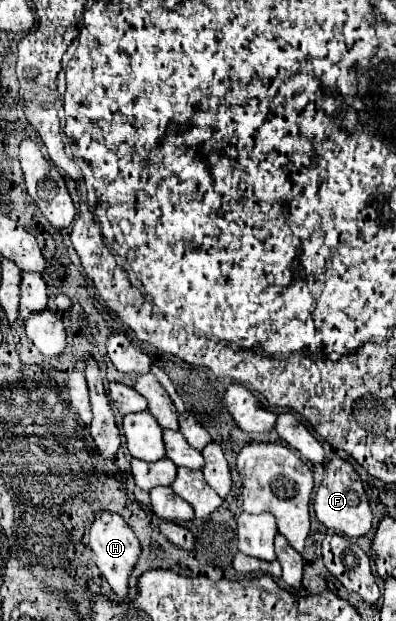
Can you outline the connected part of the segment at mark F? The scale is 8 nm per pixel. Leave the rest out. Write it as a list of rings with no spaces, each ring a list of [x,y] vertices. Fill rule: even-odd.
[[[333,456],[331,464],[329,464],[329,468],[325,472],[323,484],[315,492],[313,508],[315,508],[317,520],[323,526],[327,526],[329,530],[333,530],[337,534],[343,534],[347,538],[361,538],[373,528],[373,514],[371,514],[369,498],[367,498],[367,494],[363,490],[361,478],[355,472],[355,468],[349,462],[341,460],[339,456]]]

